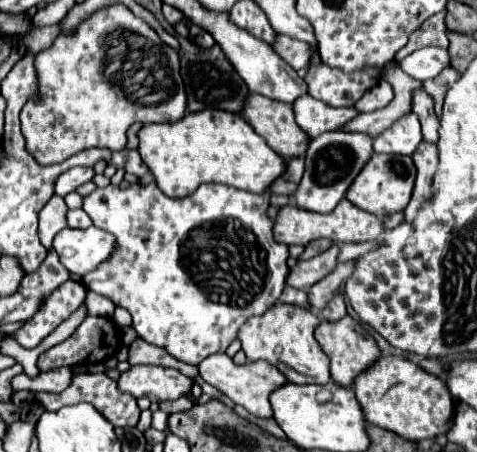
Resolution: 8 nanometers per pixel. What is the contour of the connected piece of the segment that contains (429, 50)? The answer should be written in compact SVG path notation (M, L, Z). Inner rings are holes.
M422 47L400 61L402 71L418 81L436 77L446 65L450 65L448 51L438 47Z

